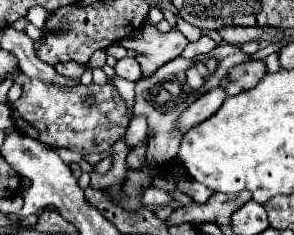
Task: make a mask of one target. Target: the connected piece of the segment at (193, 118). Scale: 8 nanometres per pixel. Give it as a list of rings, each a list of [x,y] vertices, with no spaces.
[[[216,87],[212,91],[208,91],[206,95],[202,95],[200,99],[196,99],[182,115],[180,115],[180,121],[176,121],[176,125],[180,125],[180,131],[188,131],[192,127],[196,127],[198,123],[206,121],[208,117],[212,117],[220,105],[224,103],[226,95],[224,95],[224,89]]]

